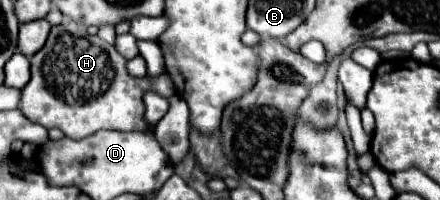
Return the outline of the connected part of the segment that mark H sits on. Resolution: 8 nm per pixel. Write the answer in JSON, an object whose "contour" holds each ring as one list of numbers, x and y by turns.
{"contour":[[74,21,52,27,46,45,30,59,30,69,32,79,22,89,20,111,46,129,58,127,70,139,84,139,100,129,146,131,142,95,156,91,168,99,176,93,166,73,154,79,130,77,126,59,112,45,98,35,90,35,86,27]]}

